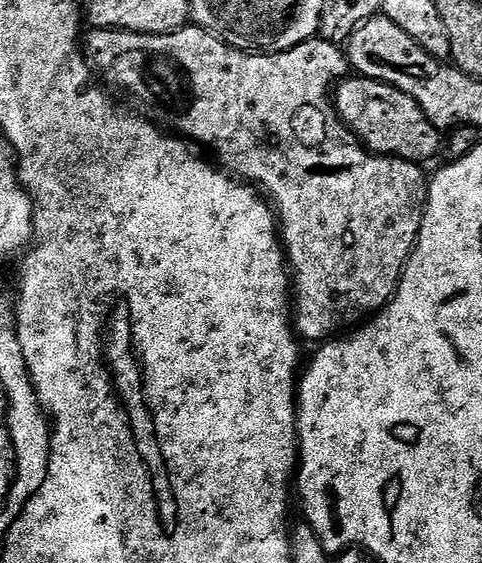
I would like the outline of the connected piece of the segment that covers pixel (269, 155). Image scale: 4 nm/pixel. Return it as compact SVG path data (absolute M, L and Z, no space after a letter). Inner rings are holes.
M188 23L182 29L175 29L171 33L126 33L123 29L91 29L88 34L88 37L87 34L85 37L85 56L97 70L98 76L104 77L102 80L108 86L120 85L143 108L140 109L142 116L148 119L155 119L155 116L159 116L158 120L164 126L172 125L175 128L172 130L176 134L182 135L188 142L194 143L204 150L212 149L216 157L214 160L232 178L265 194L268 202L274 208L277 225L281 230L283 252L287 255L287 263L293 274L293 328L304 342L326 342L328 339L366 322L368 318L391 302L395 288L399 286L403 268L407 266L411 252L415 250L415 245L419 241L423 212L427 206L429 177L426 172L423 174L419 170L422 168L414 161L372 153L343 124L343 120L335 111L332 89L336 83L348 76L349 66L346 52L336 42L312 39L280 53L246 53L244 49L235 49L224 41L220 41L209 30L201 29L194 23Z

